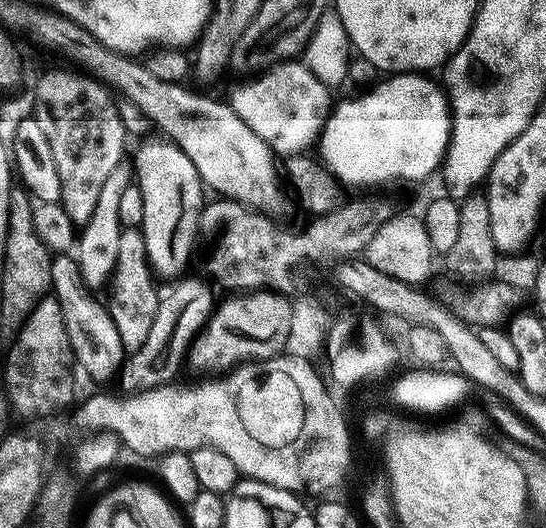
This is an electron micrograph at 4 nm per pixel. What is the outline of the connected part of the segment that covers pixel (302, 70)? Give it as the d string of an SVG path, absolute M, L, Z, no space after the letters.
M279 62L267 67L255 80L246 80L238 84L230 92L228 103L230 109L245 122L261 140L275 153L283 152L283 157L289 158L295 154L307 151L306 147L322 135L322 127L326 125L326 118L332 111L331 89L320 78L308 70L305 63L290 64L294 62Z

